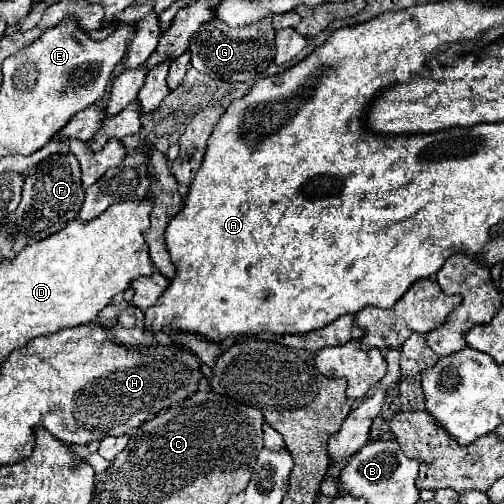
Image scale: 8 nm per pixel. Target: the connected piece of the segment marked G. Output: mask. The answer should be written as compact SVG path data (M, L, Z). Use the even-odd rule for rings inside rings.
M264 17L256 25L244 27L228 27L224 21L208 21L200 25L200 29L190 39L190 53L192 53L192 67L198 71L218 77L224 81L248 81L256 79L274 59L276 45L274 45L276 29L272 27L272 17Z

